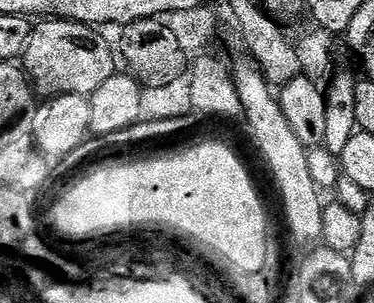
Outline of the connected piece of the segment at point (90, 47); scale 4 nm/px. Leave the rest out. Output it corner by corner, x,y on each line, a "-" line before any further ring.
42,19
30,30
24,69
31,82
39,90
47,89
47,94
75,93
89,98
96,87
101,87
116,72
116,55
113,50
110,51
110,44
93,25
81,25
78,21
65,19

